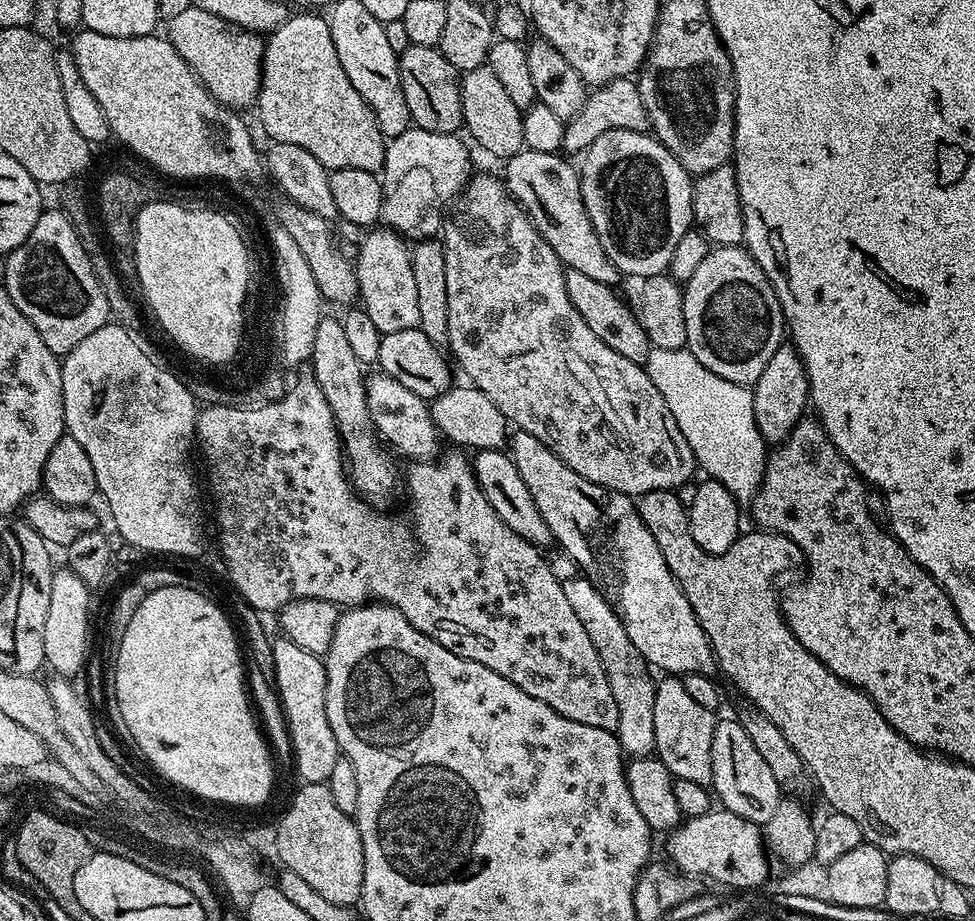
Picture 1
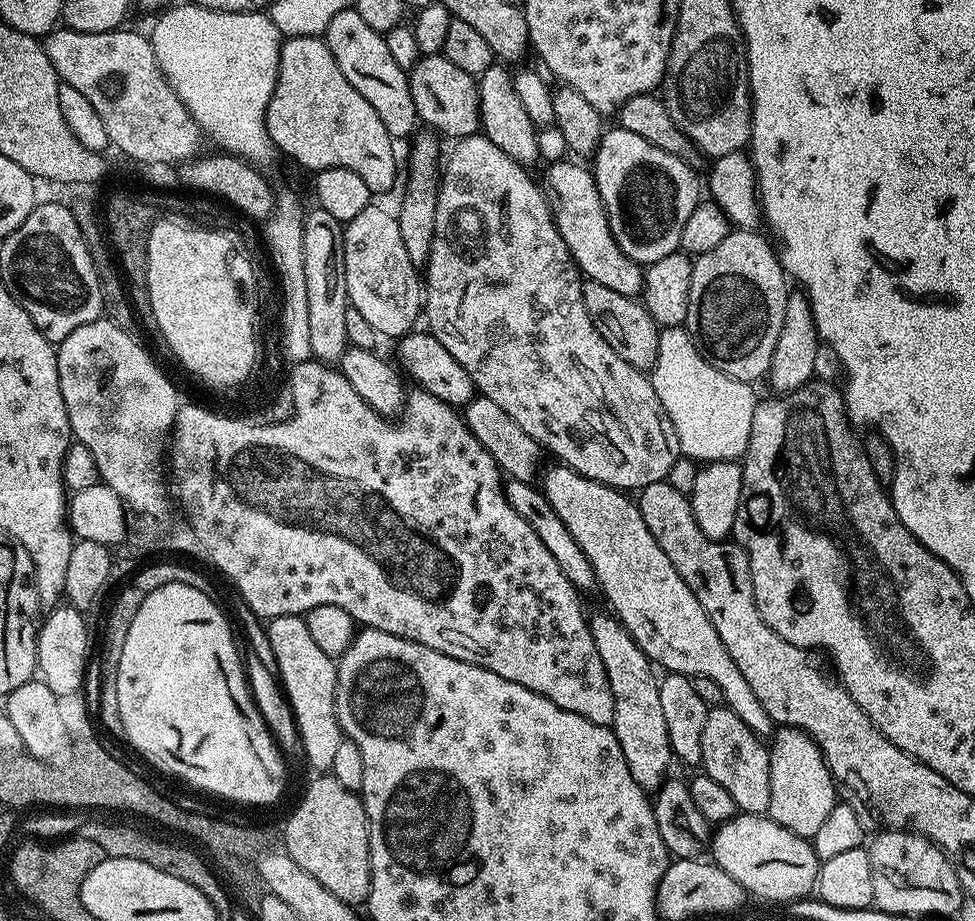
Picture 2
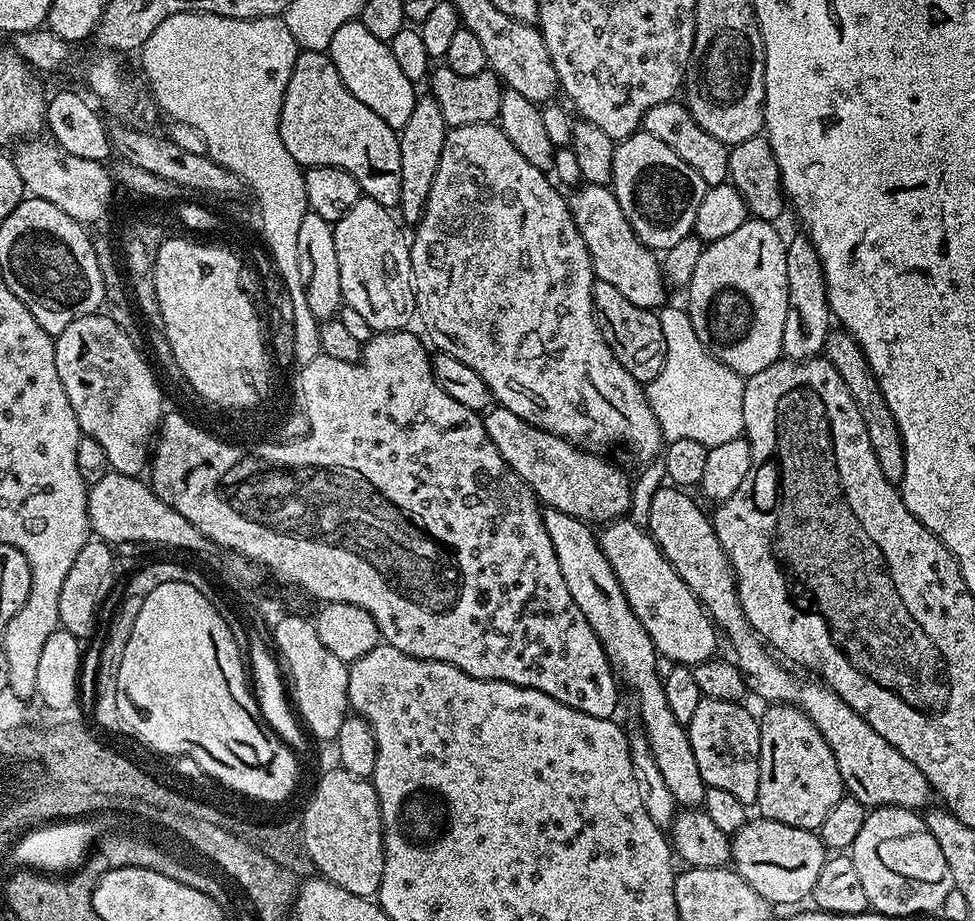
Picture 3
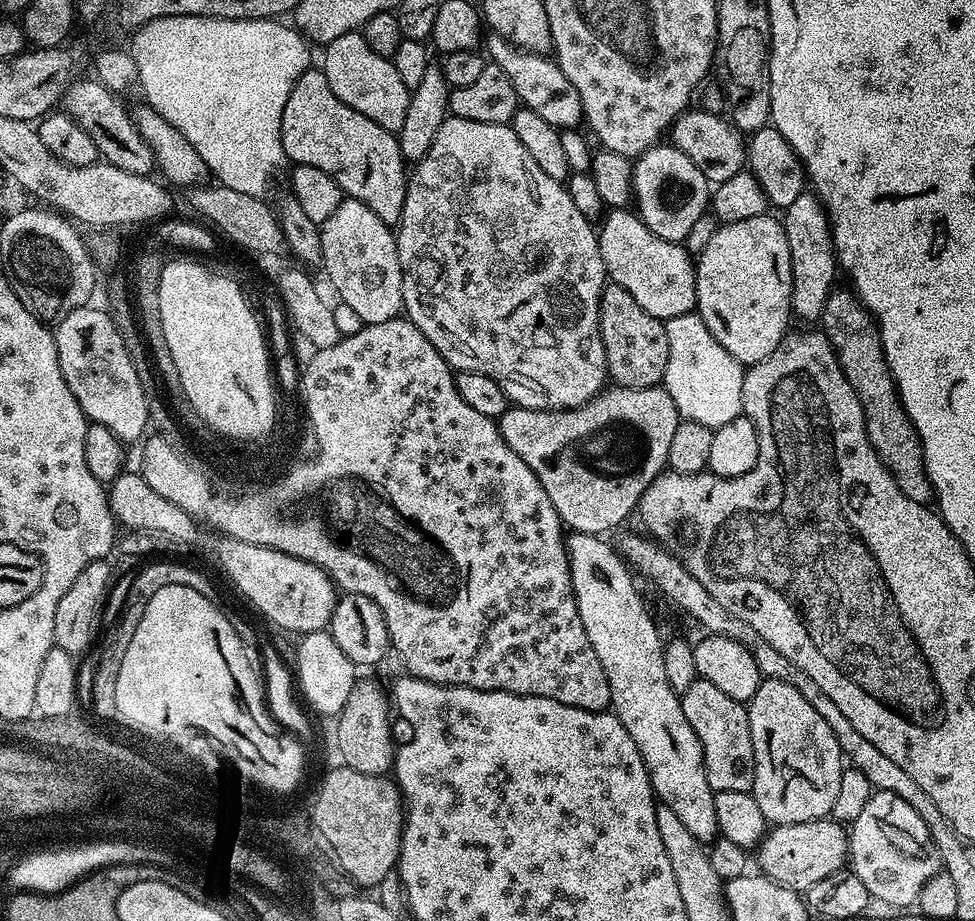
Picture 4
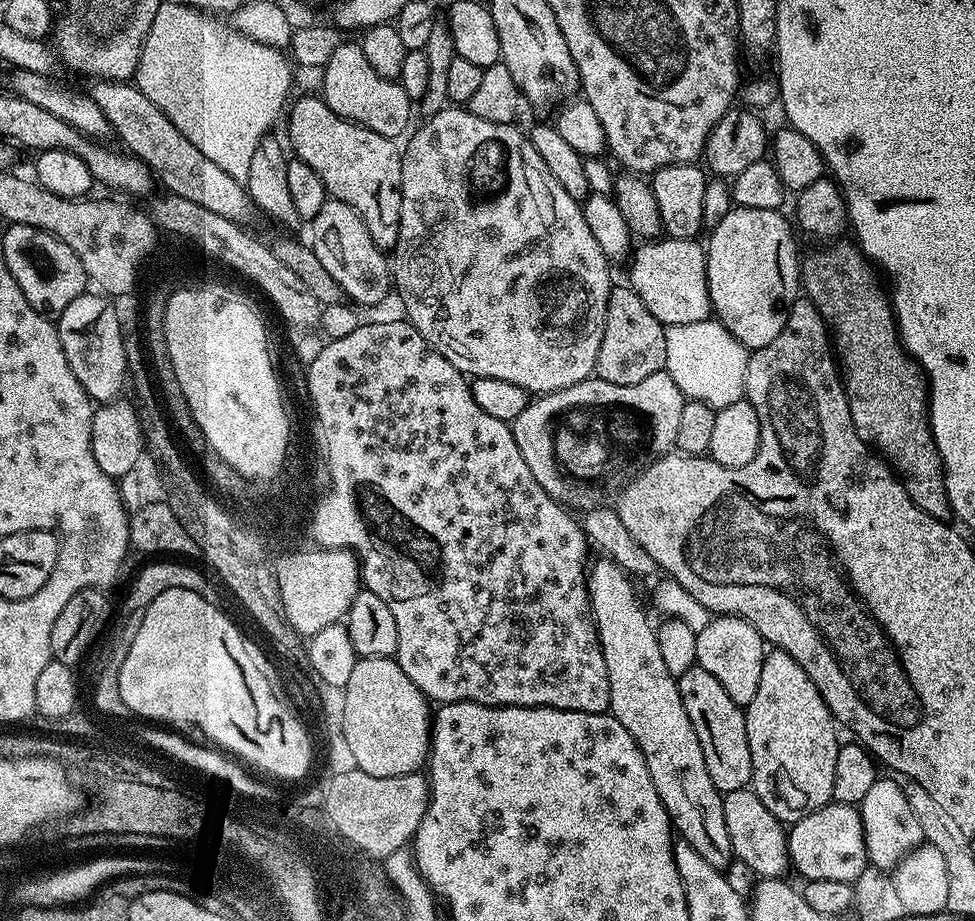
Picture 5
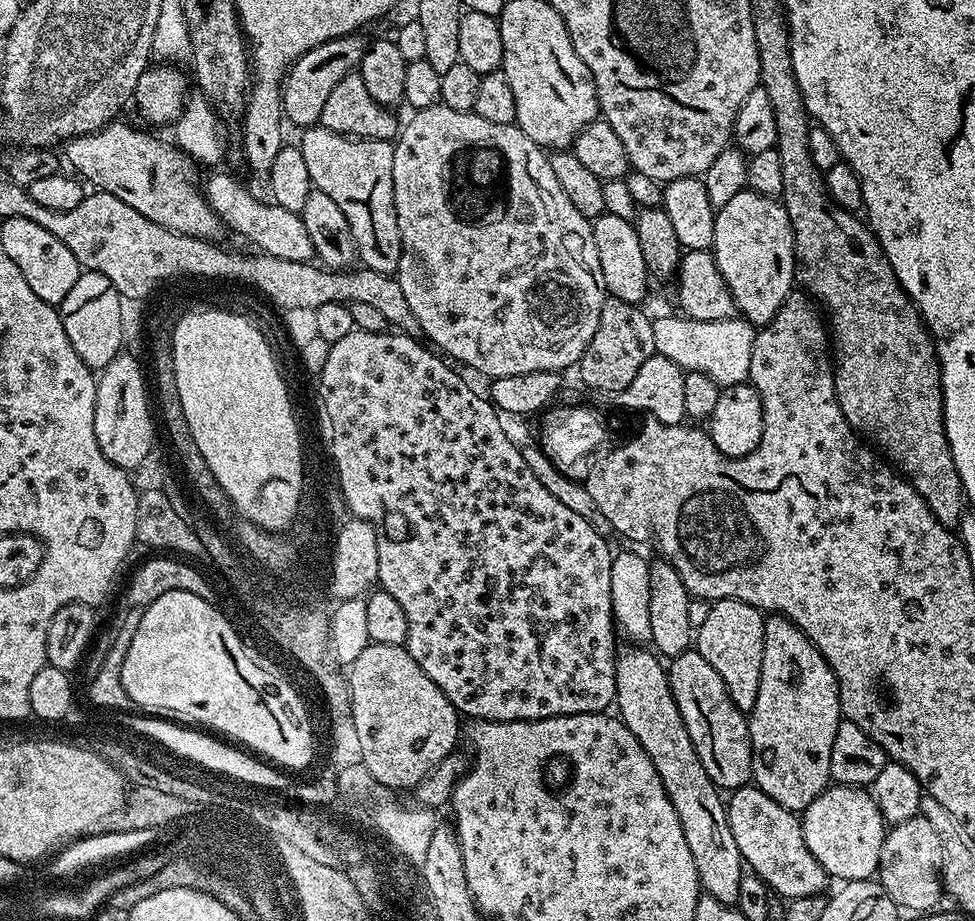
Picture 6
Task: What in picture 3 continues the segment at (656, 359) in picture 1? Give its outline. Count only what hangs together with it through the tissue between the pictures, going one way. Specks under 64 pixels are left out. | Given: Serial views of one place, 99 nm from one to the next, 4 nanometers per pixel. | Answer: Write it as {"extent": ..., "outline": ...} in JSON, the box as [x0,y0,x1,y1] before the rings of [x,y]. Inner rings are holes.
{"extent":[646,307,744,449],"outline":[[[668,307],[658,312],[666,338],[666,362],[662,374],[646,385],[648,405],[654,410],[654,418],[658,418],[661,437],[665,441],[694,438],[694,442],[702,442],[708,449],[741,439],[744,380],[710,355],[708,347],[694,334],[694,322],[690,322],[683,307]]]}

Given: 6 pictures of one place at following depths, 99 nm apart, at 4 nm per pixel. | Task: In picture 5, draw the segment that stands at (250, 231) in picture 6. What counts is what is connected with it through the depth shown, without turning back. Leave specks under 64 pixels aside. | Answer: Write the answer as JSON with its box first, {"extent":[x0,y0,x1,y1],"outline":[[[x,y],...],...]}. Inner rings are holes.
{"extent":[90,79,256,223],"outline":[[[97,79],[90,89],[90,95],[100,110],[104,112],[109,124],[113,128],[113,133],[122,140],[122,145],[132,156],[143,161],[150,172],[167,187],[165,188],[171,195],[187,198],[192,202],[197,202],[198,206],[203,206],[208,210],[219,214],[224,218],[236,223],[247,223],[251,218],[252,212],[255,213],[256,207],[249,198],[247,187],[239,180],[230,177],[226,170],[210,161],[206,154],[200,150],[170,120],[164,111],[158,109],[150,98],[144,94],[134,84],[125,81],[101,80]]]}

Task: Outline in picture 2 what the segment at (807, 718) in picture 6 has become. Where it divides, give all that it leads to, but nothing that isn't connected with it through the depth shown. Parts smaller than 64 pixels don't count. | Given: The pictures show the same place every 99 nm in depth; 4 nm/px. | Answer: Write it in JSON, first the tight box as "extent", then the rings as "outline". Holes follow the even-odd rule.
{"extent":[766,727,838,838],"outline":[[[781,727],[771,737],[768,757],[770,758],[770,806],[766,813],[768,819],[786,826],[786,830],[805,838],[818,834],[822,822],[826,822],[830,810],[838,802],[836,781],[832,779],[832,771],[828,769],[820,747],[800,729]]]}

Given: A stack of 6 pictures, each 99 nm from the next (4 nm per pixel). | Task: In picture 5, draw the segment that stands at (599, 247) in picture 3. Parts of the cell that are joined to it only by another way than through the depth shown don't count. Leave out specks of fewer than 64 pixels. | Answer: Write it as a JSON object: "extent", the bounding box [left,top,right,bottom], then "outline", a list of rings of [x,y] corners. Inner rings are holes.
{"extent":[627,238,713,324],"outline":[[[657,238],[635,245],[627,265],[627,283],[636,291],[638,298],[646,302],[646,310],[650,310],[660,324],[702,322],[713,315],[706,278],[707,265],[706,248],[699,239]]]}

